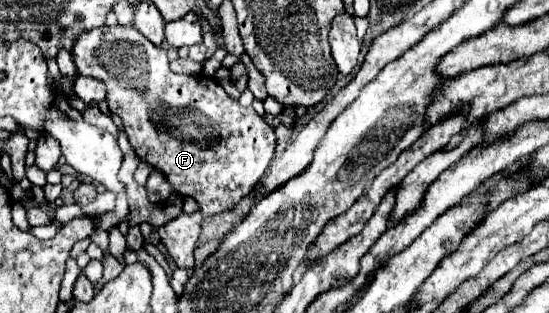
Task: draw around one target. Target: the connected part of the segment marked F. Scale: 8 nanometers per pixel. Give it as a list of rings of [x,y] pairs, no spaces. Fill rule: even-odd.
[[[117,24],[85,30],[79,34],[71,56],[81,76],[93,76],[107,84],[107,104],[111,112],[123,120],[123,128],[135,154],[163,172],[179,196],[195,198],[203,216],[223,214],[235,208],[265,174],[277,142],[273,128],[255,110],[243,110],[237,100],[229,98],[215,78],[171,72],[167,52],[153,46],[143,34],[137,34],[133,26]],[[209,118],[217,124],[217,132],[211,128]]]

